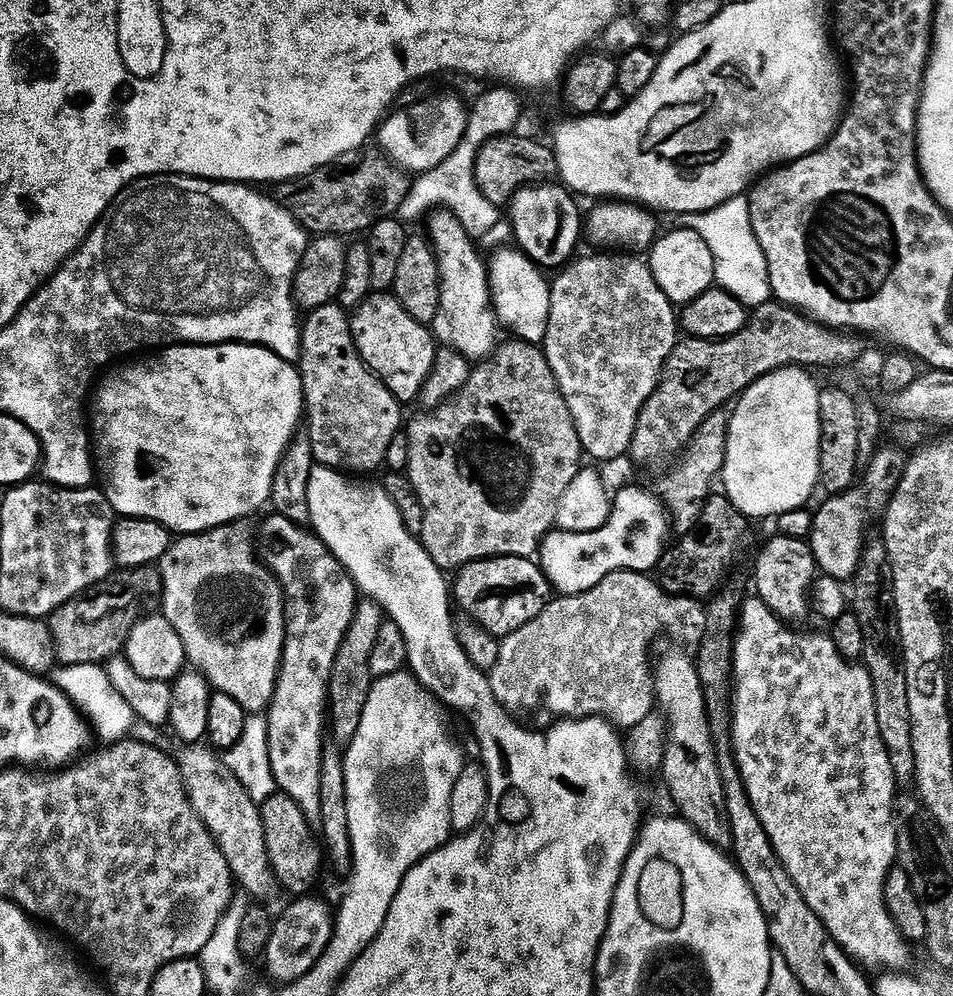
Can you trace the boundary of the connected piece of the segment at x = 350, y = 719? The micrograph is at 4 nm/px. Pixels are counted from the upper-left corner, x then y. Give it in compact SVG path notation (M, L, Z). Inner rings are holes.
M366 598L366 606L357 603L346 638L336 655L332 667L332 680L328 684L328 703L326 714L330 719L330 736L335 743L346 746L354 738L358 725L362 723L362 710L366 710L366 698L370 698L373 674L370 670L370 653L374 650L374 641L378 639L378 630L386 622L386 613L374 600Z

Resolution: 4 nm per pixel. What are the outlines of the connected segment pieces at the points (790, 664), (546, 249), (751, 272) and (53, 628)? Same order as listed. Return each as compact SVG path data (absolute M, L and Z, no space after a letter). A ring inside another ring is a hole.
M758 598L745 599L738 613L738 631L732 645L732 674L734 677L734 695L730 700L730 751L736 757L736 766L744 783L744 789L782 866L798 886L802 898L818 914L820 921L839 944L840 949L853 960L864 964L881 964L884 970L904 970L908 964L909 941L905 940L894 926L890 914L884 905L884 887L886 878L891 874L896 858L896 826L894 809L898 795L896 775L890 766L882 734L878 734L878 714L874 714L874 686L870 682L868 669L859 663L845 660L836 649L831 635L799 636L783 620L779 620Z
M556 182L533 184L512 198L512 232L520 243L519 251L541 269L563 269L577 255L576 243L580 236L582 240L582 212L580 216L580 208L572 199L573 193Z
M747 195L736 196L710 212L686 214L682 218L682 224L683 227L697 232L702 242L710 246L710 254L714 254L716 284L749 309L758 310L773 299L773 294L766 254L756 237L748 201Z
M156 566L117 571L103 584L89 588L84 595L66 602L53 612L46 623L48 634L52 637L55 659L64 666L103 665L113 656L121 655L134 625L161 611L162 598L156 595L156 577L159 575L160 569Z

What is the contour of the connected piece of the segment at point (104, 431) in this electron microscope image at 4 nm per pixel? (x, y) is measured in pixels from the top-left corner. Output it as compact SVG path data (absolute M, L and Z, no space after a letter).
M194 344L191 346L169 346L163 350L157 351L155 354L148 354L143 358L136 358L128 363L132 362L133 364L128 364L125 368L118 369L117 372L108 370L103 373L102 379L94 388L96 413L94 413L93 416L91 413L90 416L90 440L94 445L94 468L99 475L100 472L104 475L102 491L105 498L110 502L113 513L120 518L142 518L143 520L153 520L162 526L166 526L169 532L173 534L191 534L193 532L208 532L211 528L220 528L224 524L235 524L237 522L247 521L249 519L247 516L254 515L263 504L267 505L272 499L272 486L276 482L280 470L280 463L284 458L285 452L288 450L289 444L292 443L294 437L297 435L298 429L296 429L296 427L298 427L299 424L301 427L302 417L306 412L306 405L304 403L304 377L301 376L299 367L297 367L295 363L278 358L278 354L274 354L269 348L259 348L257 344Z

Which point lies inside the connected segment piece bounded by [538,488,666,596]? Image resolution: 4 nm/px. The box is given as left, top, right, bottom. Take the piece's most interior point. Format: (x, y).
(634, 534)

